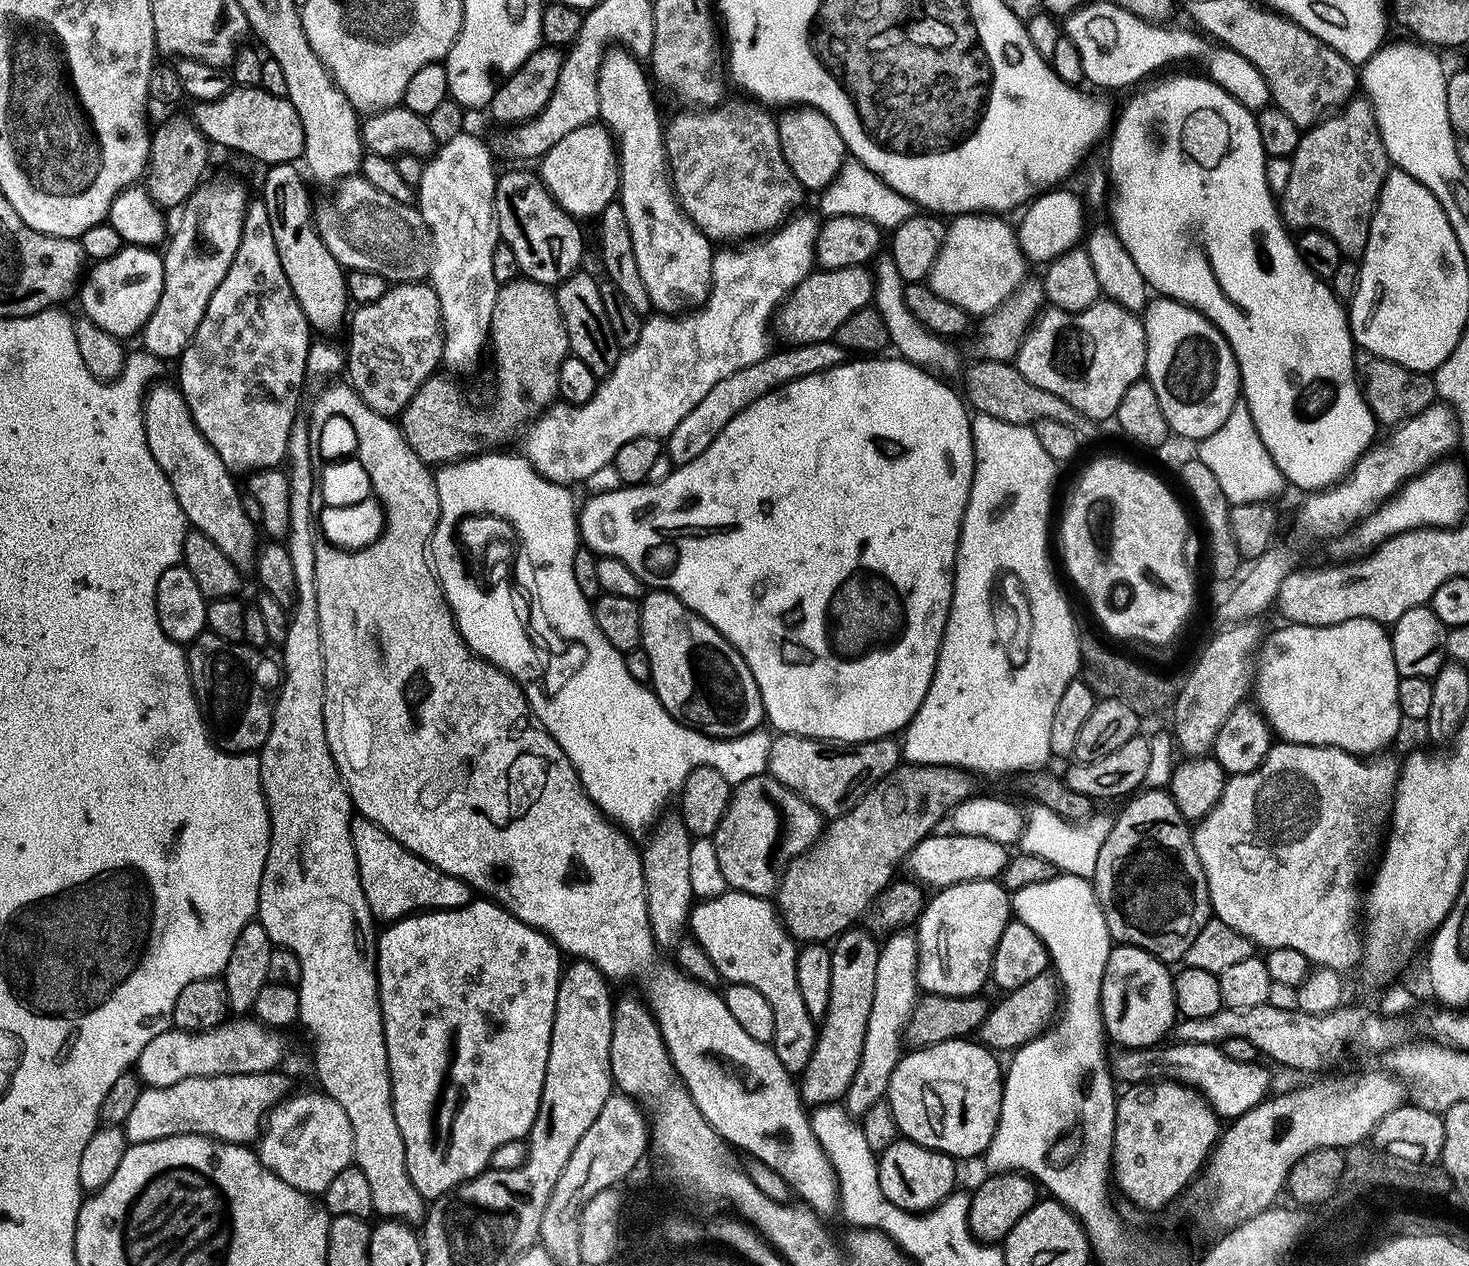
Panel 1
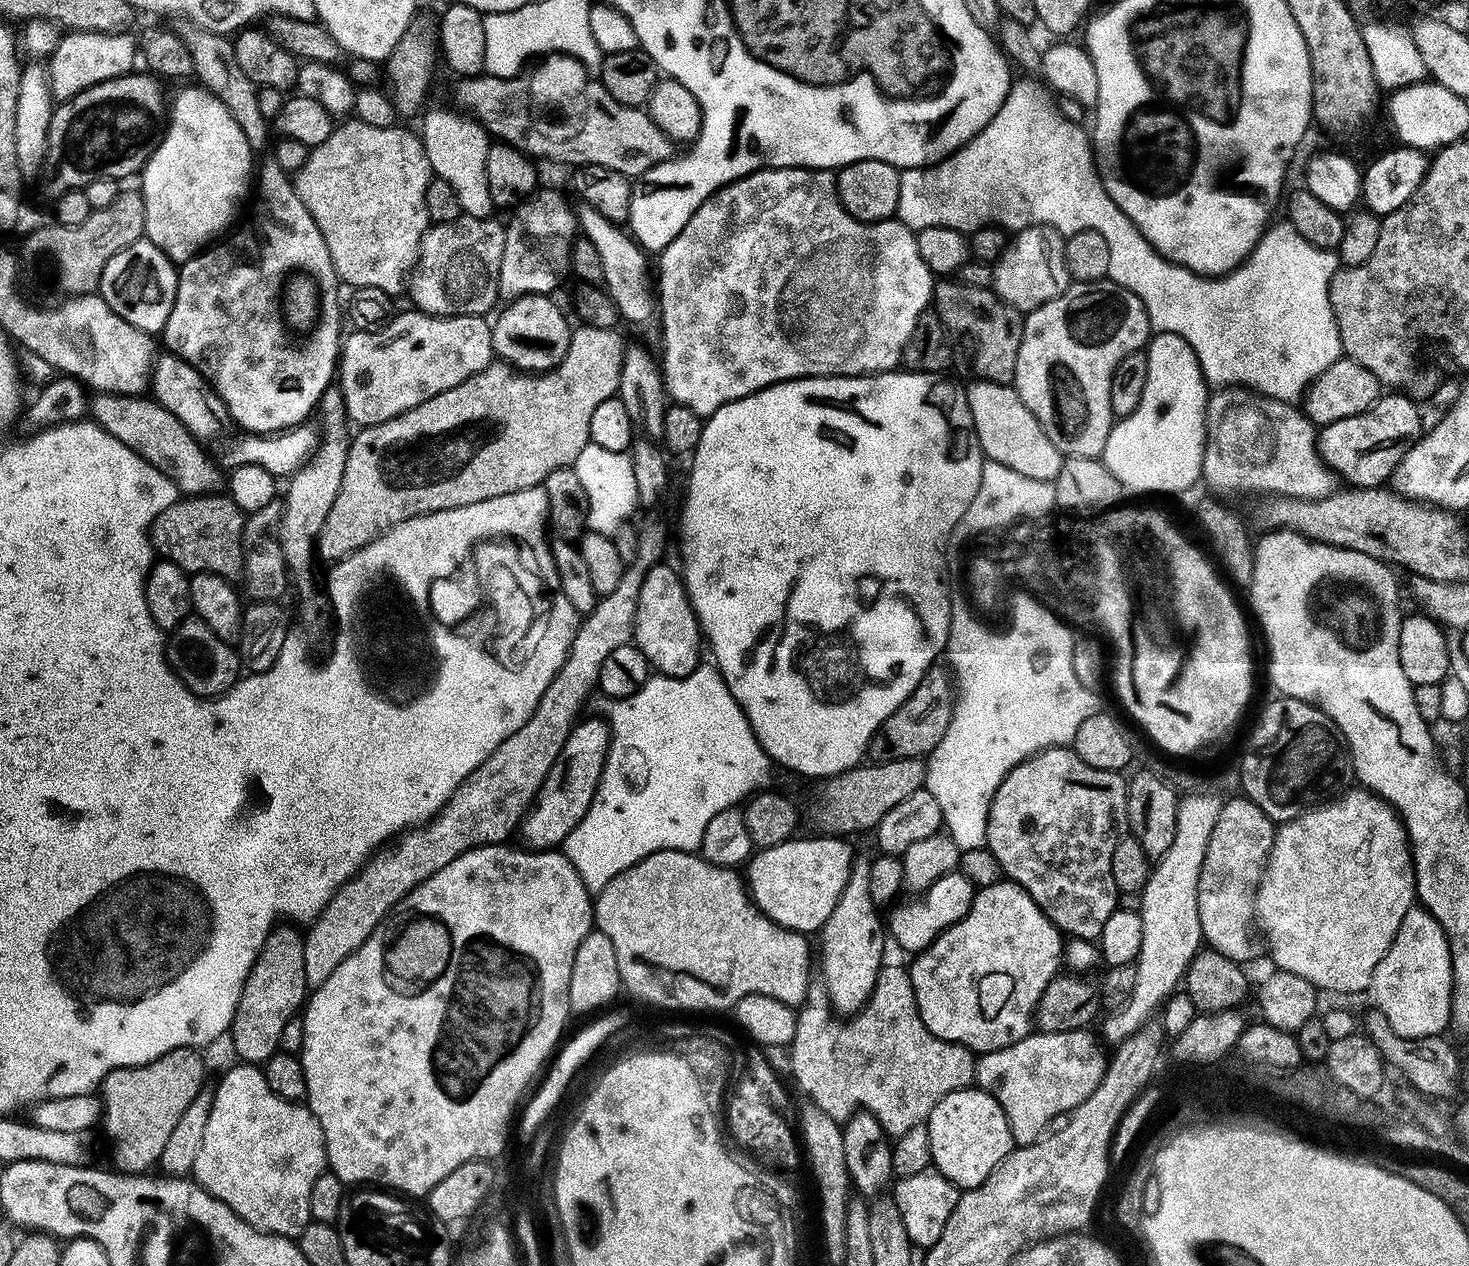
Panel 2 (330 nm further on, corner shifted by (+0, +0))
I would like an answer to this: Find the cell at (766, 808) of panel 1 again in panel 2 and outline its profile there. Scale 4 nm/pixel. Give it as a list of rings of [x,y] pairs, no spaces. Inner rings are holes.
[[[919,756],[864,762],[848,772],[829,776],[823,781],[824,793],[816,800],[816,820],[825,833],[837,838],[851,837],[851,832],[864,832],[875,829],[880,820],[898,802],[910,798],[910,794],[924,788],[926,764]]]

